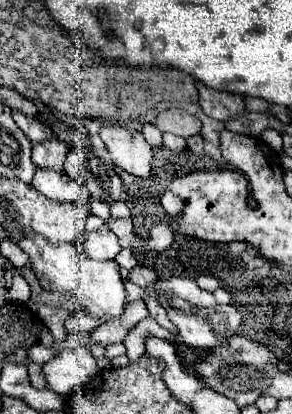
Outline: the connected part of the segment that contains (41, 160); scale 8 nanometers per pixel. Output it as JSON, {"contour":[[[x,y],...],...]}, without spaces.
{"contour":[[[52,137],[44,143],[34,143],[32,145],[32,162],[38,167],[48,167],[48,169],[56,169],[56,171],[64,171],[64,159],[66,159],[68,147]]]}

